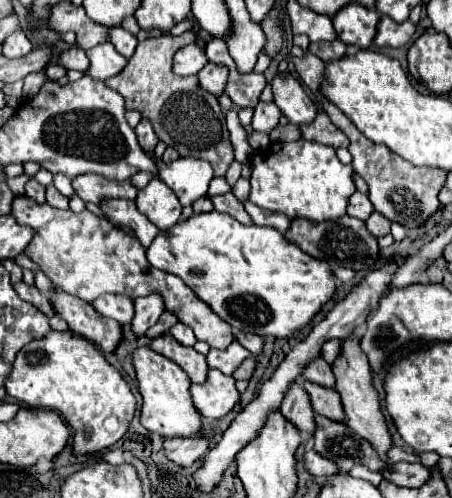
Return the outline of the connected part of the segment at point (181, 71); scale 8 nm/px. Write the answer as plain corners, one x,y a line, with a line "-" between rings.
191,44
191,46
183,46
175,52
173,72
179,76
191,76
191,74
197,74
205,64
207,64
205,50

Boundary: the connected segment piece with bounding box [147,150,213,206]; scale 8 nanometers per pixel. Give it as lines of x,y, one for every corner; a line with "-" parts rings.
153,150
147,154
153,158
159,170
159,180
163,180
177,194
183,206
191,206
197,198
207,194
209,182
213,178
213,168
209,162
197,158
177,158
175,162
165,164
161,158
155,160

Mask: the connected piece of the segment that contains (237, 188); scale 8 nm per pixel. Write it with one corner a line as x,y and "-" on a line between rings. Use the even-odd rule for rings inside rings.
239,178
237,184
233,186
233,194
237,196
239,202
247,202
249,190
251,190
251,186
249,186
249,180
247,180
247,178

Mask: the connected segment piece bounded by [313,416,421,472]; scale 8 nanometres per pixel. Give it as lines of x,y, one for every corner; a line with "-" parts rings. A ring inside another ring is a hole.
315,416
315,434
313,434
313,450
319,452
323,458
329,458
333,460
341,472
349,472
353,466
357,464
363,464
367,466
369,470
373,472
381,472
383,466
391,466
395,462
411,462
420,463
419,454
407,454
403,452
401,448
397,446
391,446
391,450
387,450
387,462
383,462
379,458
379,454
375,454
375,450
371,450
371,444
365,440
365,438
359,438
359,434
355,434
345,422
335,422
335,420
329,420
325,416

